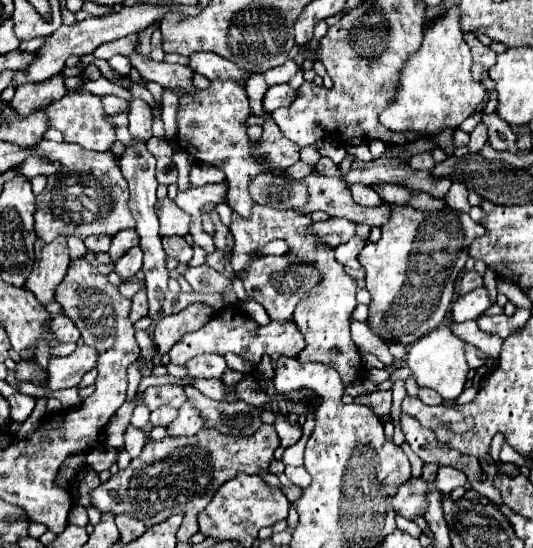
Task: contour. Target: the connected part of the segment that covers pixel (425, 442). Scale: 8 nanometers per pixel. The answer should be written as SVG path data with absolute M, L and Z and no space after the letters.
M407 413L401 415L401 429L407 437L407 443L411 445L411 449L425 461L425 463L435 463L435 465L451 465L455 469L465 471L467 479L479 481L481 475L481 467L479 467L479 459L477 457L465 457L459 451L447 447L445 443L437 441L435 433L425 429L415 417L409 417Z

